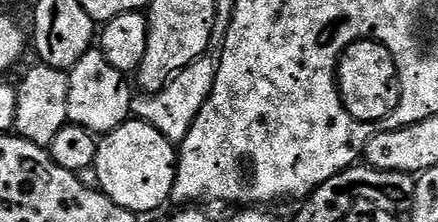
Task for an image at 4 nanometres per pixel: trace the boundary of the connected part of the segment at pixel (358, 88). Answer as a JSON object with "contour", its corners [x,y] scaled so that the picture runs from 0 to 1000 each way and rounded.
{"contour":[[[813,180],[788,216],[769,297],[769,387],[781,477],[820,545],[868,554],[909,473],[909,315],[893,234],[861,180]]]}

